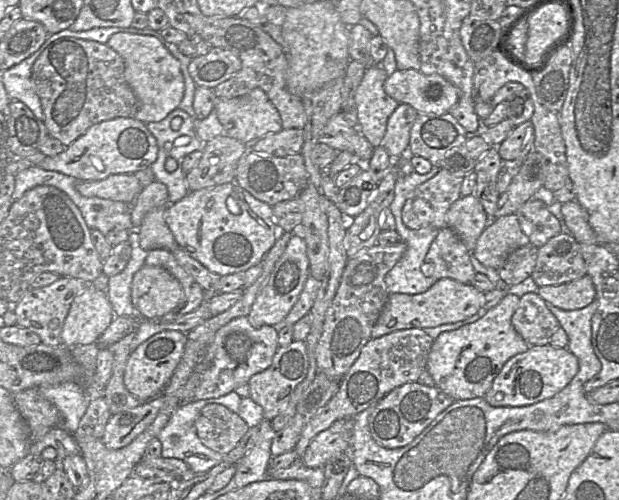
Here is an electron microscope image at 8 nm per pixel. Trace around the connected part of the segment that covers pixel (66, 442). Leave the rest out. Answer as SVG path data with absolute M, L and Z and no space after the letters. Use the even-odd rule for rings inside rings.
M62 427L50 429L40 440L32 442L29 453L32 455L40 454L47 447L53 447L57 452L56 467L62 467L65 457L80 454L77 442L73 434L67 432Z

